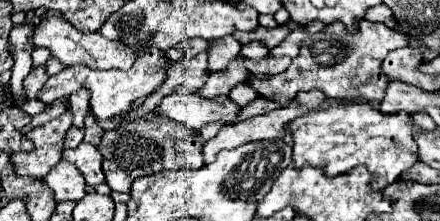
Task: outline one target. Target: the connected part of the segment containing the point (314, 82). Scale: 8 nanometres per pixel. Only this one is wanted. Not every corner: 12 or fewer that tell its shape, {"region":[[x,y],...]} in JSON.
{"region":[[367,20],[301,42],[291,68],[265,80],[281,104],[299,90],[339,102],[381,102],[381,62],[408,44]]}

